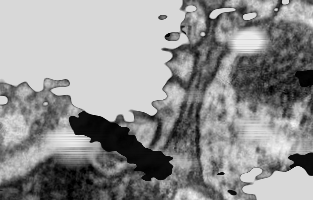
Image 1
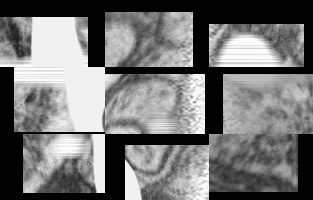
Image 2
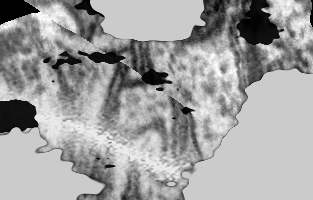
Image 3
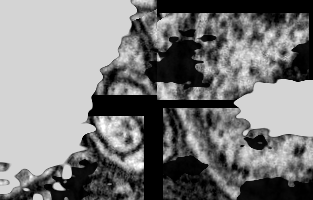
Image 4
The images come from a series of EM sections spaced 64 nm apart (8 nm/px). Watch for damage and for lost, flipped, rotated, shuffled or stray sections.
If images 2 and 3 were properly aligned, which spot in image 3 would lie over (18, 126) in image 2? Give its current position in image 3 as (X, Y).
(84, 163)

